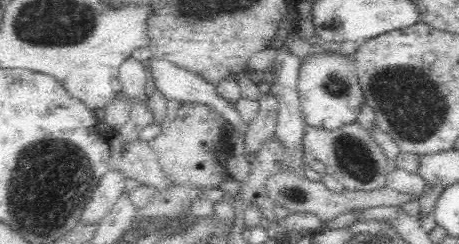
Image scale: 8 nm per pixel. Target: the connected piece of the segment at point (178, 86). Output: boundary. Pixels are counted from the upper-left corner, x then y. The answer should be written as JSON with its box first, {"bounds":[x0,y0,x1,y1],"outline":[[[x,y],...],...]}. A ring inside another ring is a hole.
{"bounds":[150,57,248,135],"outline":[[[151,57],[150,64],[156,87],[168,99],[201,103],[226,119],[237,133],[243,135],[248,130],[248,125],[241,120],[236,102],[225,97],[217,89],[217,85],[211,84],[199,75],[165,60]]]}

